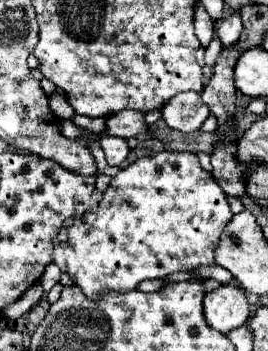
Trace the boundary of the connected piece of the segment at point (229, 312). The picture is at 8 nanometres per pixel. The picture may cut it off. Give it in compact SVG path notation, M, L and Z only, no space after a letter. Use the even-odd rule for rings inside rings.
M232 283L208 291L204 297L204 315L208 325L220 333L228 333L248 321L250 305L246 291Z

